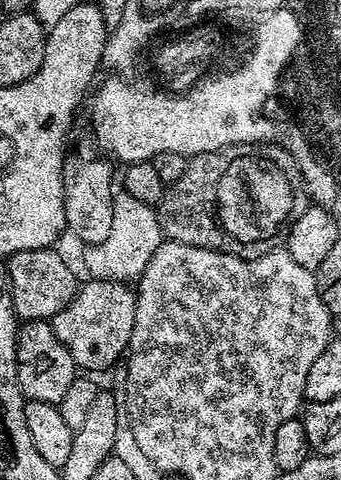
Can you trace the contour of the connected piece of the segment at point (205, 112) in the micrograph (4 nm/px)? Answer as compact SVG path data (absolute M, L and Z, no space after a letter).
M277 18L274 22L266 22L263 25L262 32L257 38L257 48L253 48L253 53L255 59L252 61L246 61L241 63L234 68L228 68L223 76L218 77L217 80L212 80L212 82L205 82L201 84L199 88L193 88L186 92L171 93L171 94L146 94L143 90L138 90L135 86L130 86L127 82L122 82L122 77L111 76L115 78L107 78L103 83L100 81L98 83L97 89L94 91L93 97L90 99L91 102L91 122L95 125L95 138L99 141L100 146L108 150L105 151L108 155L116 154L117 157L123 161L123 164L130 164L133 162L150 162L158 154L164 154L165 152L181 152L188 156L193 154L200 154L201 152L209 152L210 150L216 150L222 146L234 146L236 144L259 144L259 133L263 131L263 121L257 120L257 115L259 115L259 106L263 103L263 97L267 95L267 90L271 90L272 84L275 82L275 74L279 74L279 66L283 66L283 60L285 54L291 54L291 46L293 44L293 39L299 35L299 26L293 25L293 22L288 18Z

